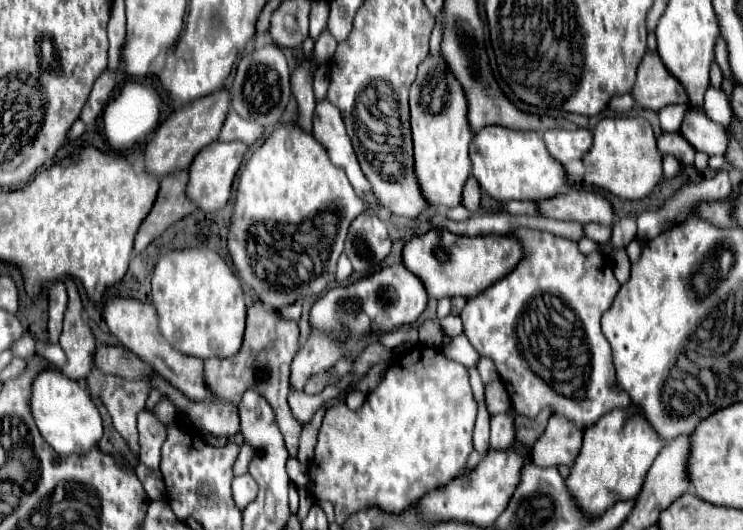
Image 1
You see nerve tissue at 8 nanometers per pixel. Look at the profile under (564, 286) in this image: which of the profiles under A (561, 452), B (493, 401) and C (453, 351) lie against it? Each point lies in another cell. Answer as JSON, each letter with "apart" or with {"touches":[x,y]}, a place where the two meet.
{"A":{"touches":[569,420]},"B":{"touches":[507,391]},"C":{"touches":[471,343]}}

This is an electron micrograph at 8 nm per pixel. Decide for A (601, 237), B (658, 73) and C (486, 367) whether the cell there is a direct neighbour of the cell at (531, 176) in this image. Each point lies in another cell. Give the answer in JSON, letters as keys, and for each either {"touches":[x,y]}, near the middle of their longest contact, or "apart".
{"A":"apart","B":"apart","C":"apart"}

